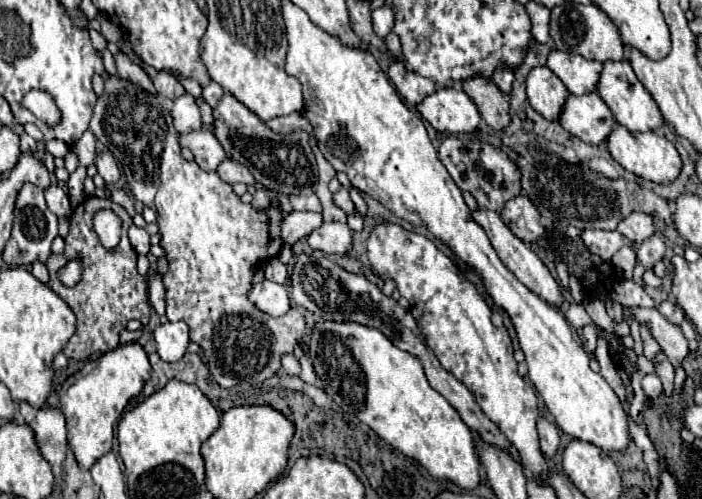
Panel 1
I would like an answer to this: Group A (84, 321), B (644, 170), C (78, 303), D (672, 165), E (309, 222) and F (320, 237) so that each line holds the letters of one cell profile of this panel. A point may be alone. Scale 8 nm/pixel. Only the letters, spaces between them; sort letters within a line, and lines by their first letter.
A C
B D
E
F

